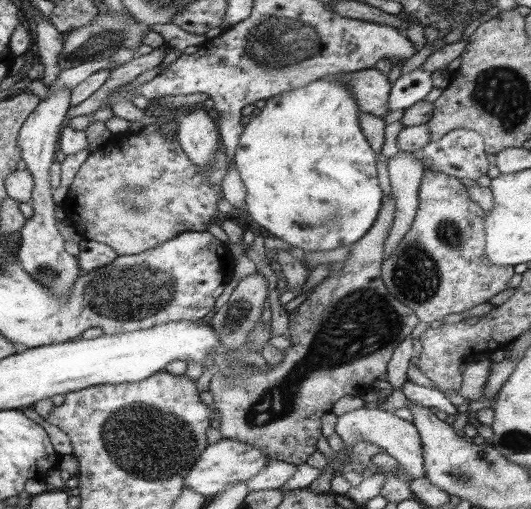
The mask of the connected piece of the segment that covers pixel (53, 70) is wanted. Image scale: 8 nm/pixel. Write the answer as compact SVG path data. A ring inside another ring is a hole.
M45 18L33 20L35 26L31 28L33 42L37 46L37 56L43 64L43 76L41 76L41 86L51 88L51 82L57 80L61 68L59 68L59 52L63 50L63 34L53 28Z

